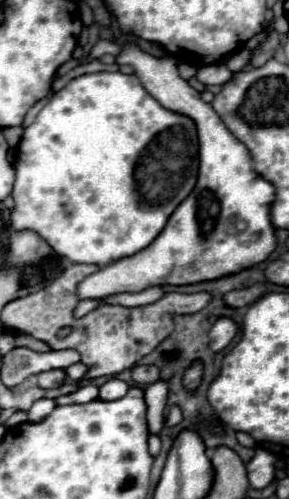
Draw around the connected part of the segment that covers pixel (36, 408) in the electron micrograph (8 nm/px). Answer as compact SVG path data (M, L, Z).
M42 398L42 400L34 402L34 406L28 410L28 422L40 422L54 410L54 406L56 406L56 402L50 398Z

